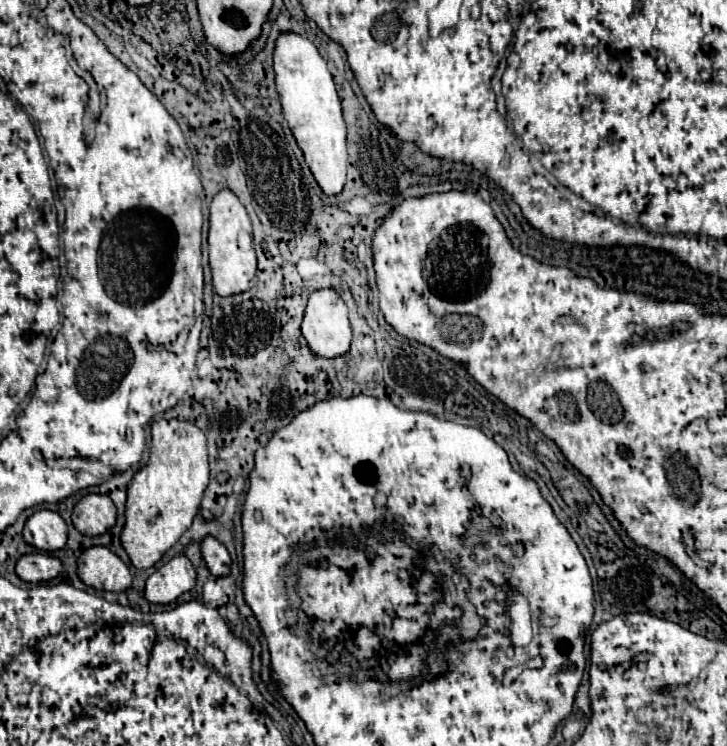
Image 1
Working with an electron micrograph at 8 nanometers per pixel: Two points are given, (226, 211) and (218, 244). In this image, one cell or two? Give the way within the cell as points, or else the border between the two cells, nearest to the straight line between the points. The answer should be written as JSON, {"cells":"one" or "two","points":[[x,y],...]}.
{"cells":"one","points":[[221,228]]}

